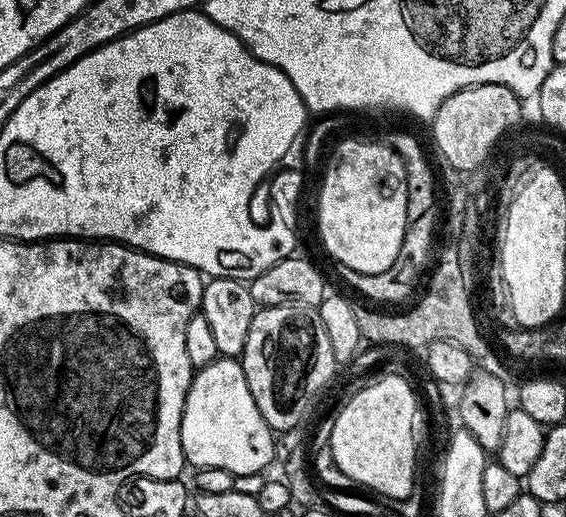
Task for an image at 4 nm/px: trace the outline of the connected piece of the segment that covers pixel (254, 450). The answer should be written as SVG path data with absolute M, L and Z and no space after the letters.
M219 358L208 366L195 371L184 402L180 438L187 465L193 466L195 469L219 468L228 470L234 477L262 474L267 471L265 468L269 466L270 459L274 456L276 436L264 422L264 418L252 398L252 390L248 390L248 382L244 378L242 365L237 359Z

